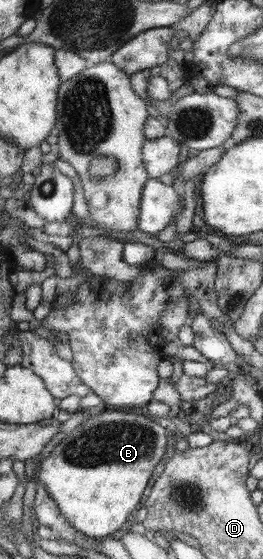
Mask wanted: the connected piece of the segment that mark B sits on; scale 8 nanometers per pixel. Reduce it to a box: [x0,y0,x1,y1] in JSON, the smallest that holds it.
[40,409,168,538]

